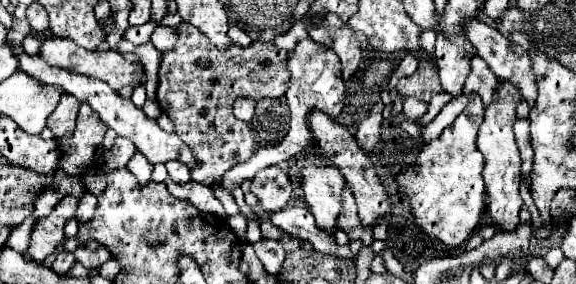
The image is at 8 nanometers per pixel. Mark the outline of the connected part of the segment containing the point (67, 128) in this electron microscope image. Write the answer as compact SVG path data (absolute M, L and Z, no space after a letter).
M63 95L55 113L47 119L47 127L55 133L55 139L61 139L63 135L71 133L75 129L75 119L79 111L79 101L73 95Z

